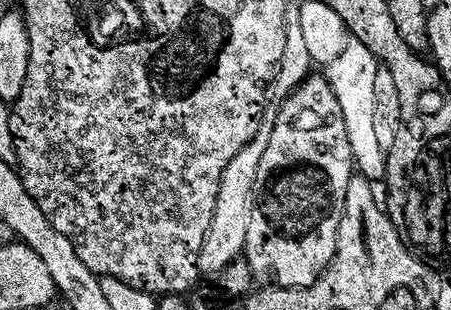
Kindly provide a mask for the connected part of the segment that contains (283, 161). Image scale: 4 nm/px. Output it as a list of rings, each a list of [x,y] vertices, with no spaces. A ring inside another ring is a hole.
[[[309,73],[304,81],[299,82],[287,96],[279,103],[276,111],[276,118],[268,133],[268,143],[263,143],[261,149],[261,159],[258,160],[257,180],[253,186],[255,198],[253,200],[253,212],[250,214],[250,228],[246,228],[246,244],[242,255],[243,261],[250,264],[253,279],[264,286],[285,286],[286,288],[306,288],[314,284],[320,278],[320,274],[332,262],[332,257],[336,251],[336,233],[338,228],[345,221],[346,211],[344,201],[348,185],[354,173],[353,158],[351,154],[350,142],[347,139],[346,124],[343,123],[342,109],[338,104],[338,99],[327,78],[323,73]]]

